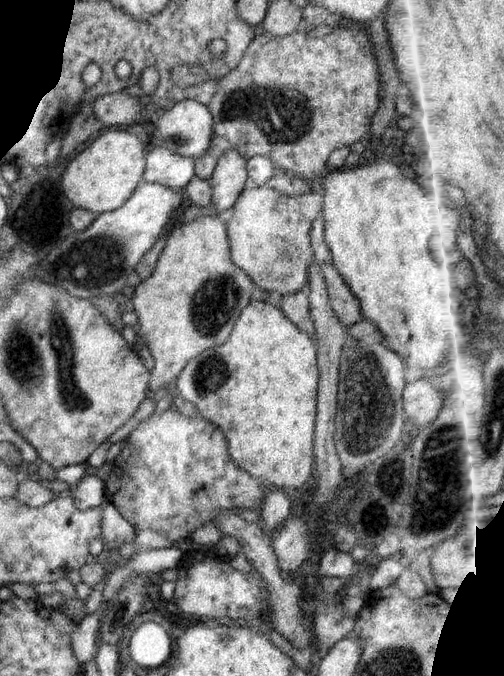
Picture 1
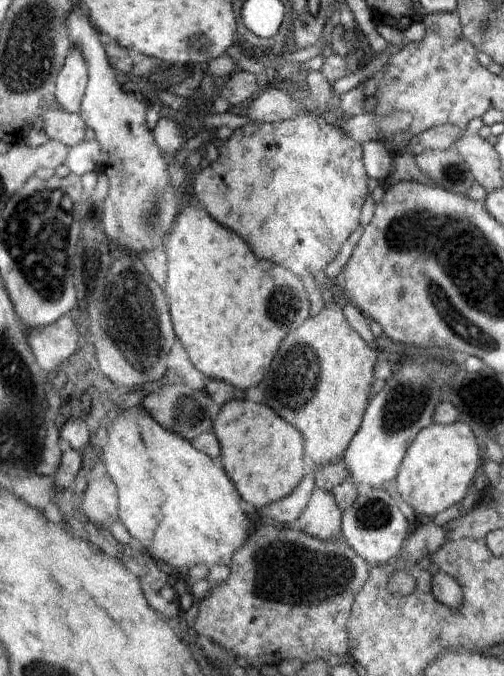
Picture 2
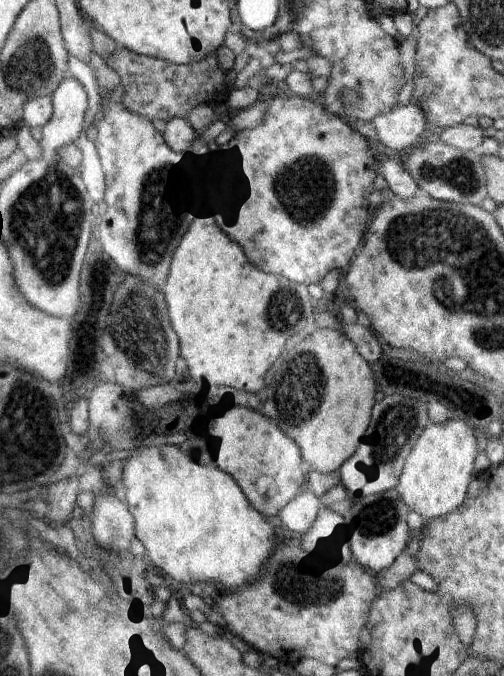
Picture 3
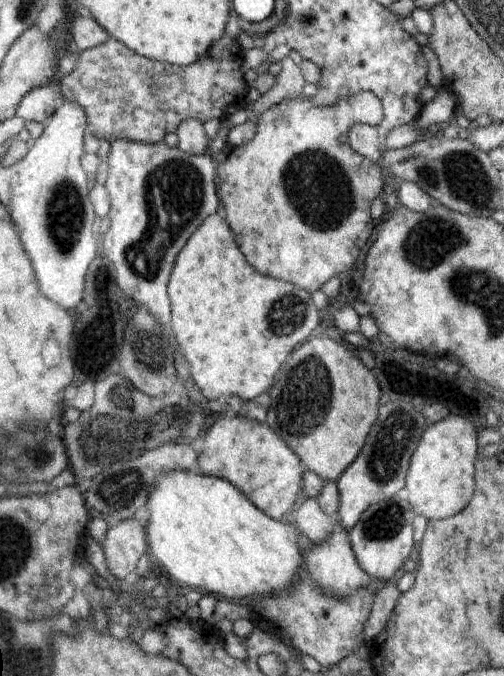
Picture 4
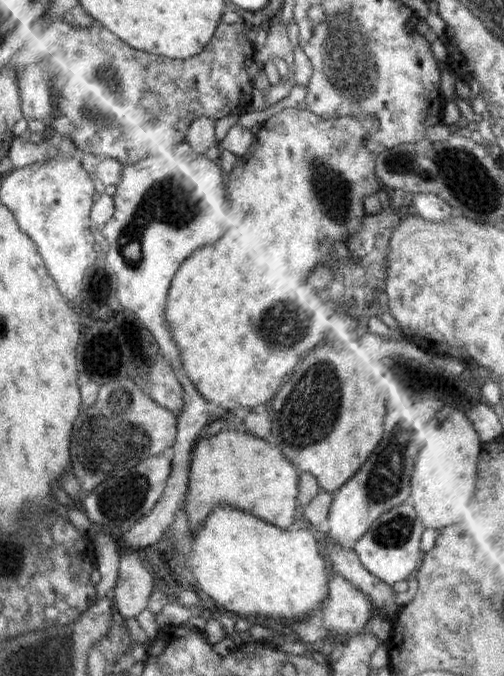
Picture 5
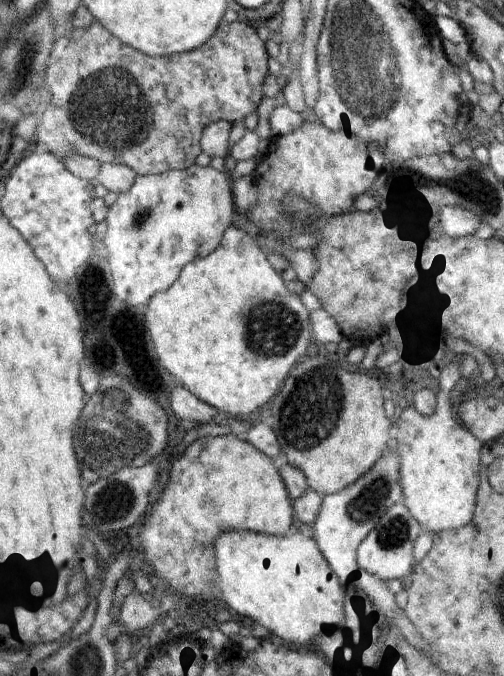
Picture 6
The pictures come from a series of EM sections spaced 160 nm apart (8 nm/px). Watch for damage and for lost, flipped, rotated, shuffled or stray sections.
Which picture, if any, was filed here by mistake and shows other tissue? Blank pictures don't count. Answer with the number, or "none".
none

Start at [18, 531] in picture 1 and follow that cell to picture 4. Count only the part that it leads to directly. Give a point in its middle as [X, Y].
[473, 72]

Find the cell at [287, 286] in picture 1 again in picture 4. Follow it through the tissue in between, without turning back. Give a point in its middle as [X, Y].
[252, 457]

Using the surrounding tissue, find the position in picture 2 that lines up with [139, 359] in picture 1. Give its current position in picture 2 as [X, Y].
[357, 292]

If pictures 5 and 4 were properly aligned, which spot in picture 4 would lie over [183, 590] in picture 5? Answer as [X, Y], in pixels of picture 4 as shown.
[180, 586]

